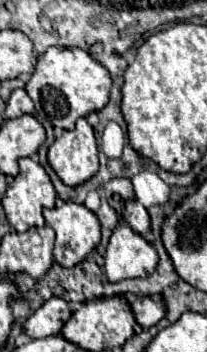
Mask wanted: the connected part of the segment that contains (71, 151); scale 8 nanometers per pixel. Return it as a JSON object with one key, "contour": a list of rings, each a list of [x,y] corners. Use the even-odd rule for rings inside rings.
{"contour":[[[82,117],[76,121],[72,131],[64,131],[48,149],[48,163],[56,171],[56,175],[70,187],[76,187],[88,181],[98,171],[98,143],[92,125]]]}

